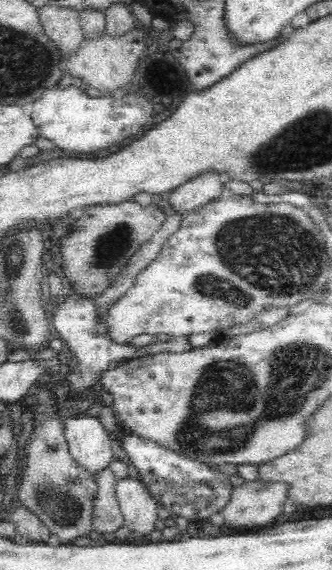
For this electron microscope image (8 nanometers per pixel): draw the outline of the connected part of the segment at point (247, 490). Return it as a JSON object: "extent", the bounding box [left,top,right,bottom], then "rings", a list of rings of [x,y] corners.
{"extent":[220,479,291,526],"rings":[[[258,479],[256,481],[244,482],[242,485],[234,487],[230,502],[220,512],[225,518],[224,524],[230,526],[260,526],[274,522],[278,516],[282,516],[284,502],[289,496],[291,484],[283,480],[270,482]]]}

